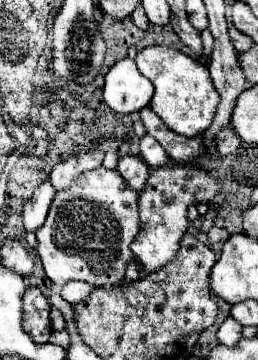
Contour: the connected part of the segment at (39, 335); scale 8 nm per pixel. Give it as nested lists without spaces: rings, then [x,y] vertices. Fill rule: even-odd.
[[[28,286],[24,292],[24,316],[22,316],[22,328],[26,334],[32,336],[36,344],[46,344],[52,332],[50,320],[50,304],[48,298],[40,292],[38,286]]]

